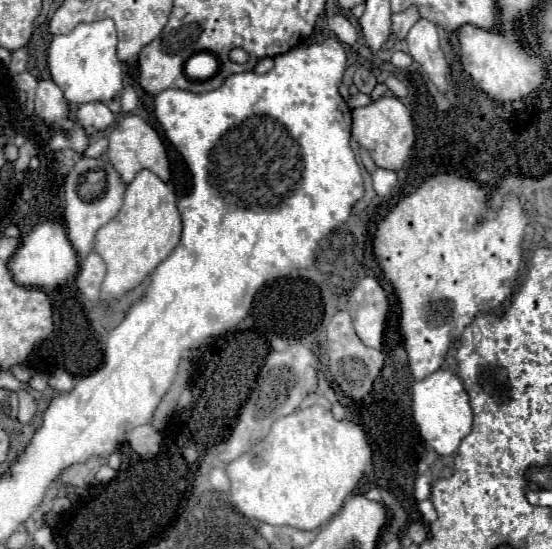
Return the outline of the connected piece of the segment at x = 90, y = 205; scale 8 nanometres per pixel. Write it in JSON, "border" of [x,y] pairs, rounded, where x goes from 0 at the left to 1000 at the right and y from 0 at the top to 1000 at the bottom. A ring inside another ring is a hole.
{"border":[[[147,288],[139,295],[139,306],[125,317],[121,332],[118,332],[118,383],[114,383],[114,397],[118,397],[118,412],[121,412],[121,434],[129,437],[129,444],[136,448],[143,470],[150,474],[165,455],[168,455],[168,434],[176,426],[176,419],[183,412],[190,412],[197,401],[205,401],[205,393],[212,393],[212,386],[219,383],[219,364],[226,357],[226,335],[219,332],[219,324],[212,321],[208,306],[197,299],[197,291],[190,288]],[[161,310],[187,310],[194,317],[194,346],[183,361],[168,364],[168,368],[154,368],[143,353],[139,353],[139,328],[143,317],[154,317]]]}

